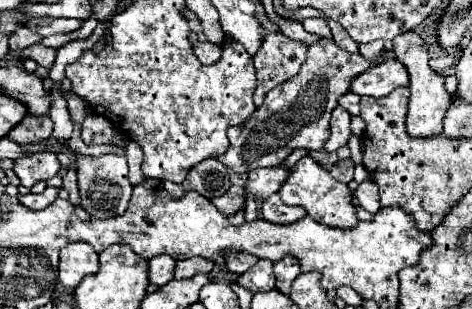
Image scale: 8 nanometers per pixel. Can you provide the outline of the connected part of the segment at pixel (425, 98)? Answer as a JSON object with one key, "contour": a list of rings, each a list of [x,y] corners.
{"contour":[[[405,32],[399,38],[393,40],[393,52],[395,58],[407,68],[409,76],[411,76],[411,98],[409,98],[409,114],[407,114],[407,132],[413,138],[427,138],[427,136],[435,136],[441,134],[443,130],[443,118],[447,112],[447,106],[451,106],[453,96],[447,94],[447,90],[443,88],[445,78],[437,72],[433,72],[427,64],[429,54],[427,54],[427,46],[423,42],[423,38],[415,32]]]}

